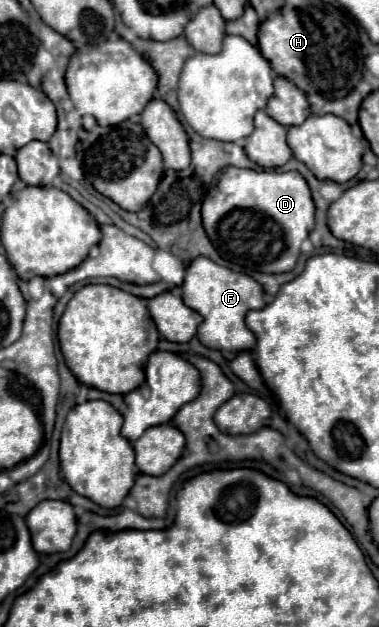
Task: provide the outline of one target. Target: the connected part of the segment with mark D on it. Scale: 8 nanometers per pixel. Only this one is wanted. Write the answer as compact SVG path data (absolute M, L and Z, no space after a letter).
M228 167L218 179L212 181L212 187L202 203L202 223L222 259L232 263L242 271L264 271L264 273L284 273L292 271L302 241L314 229L314 203L308 189L308 183L298 171L276 173L276 171L254 171Z

